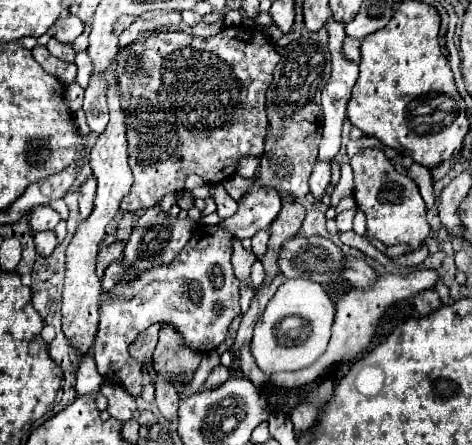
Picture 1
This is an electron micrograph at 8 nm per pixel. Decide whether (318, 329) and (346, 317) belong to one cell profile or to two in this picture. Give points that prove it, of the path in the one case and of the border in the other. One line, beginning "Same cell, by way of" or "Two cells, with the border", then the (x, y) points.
Two cells, with the border (270, 375), (282, 371), (297, 371), (311, 367), (311, 364), (314, 364), (325, 353), (332, 336), (336, 303)

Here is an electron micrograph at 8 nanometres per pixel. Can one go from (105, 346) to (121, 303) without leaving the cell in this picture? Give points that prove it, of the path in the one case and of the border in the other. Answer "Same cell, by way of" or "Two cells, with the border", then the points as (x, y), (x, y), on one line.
Same cell, by way of (112, 327)

